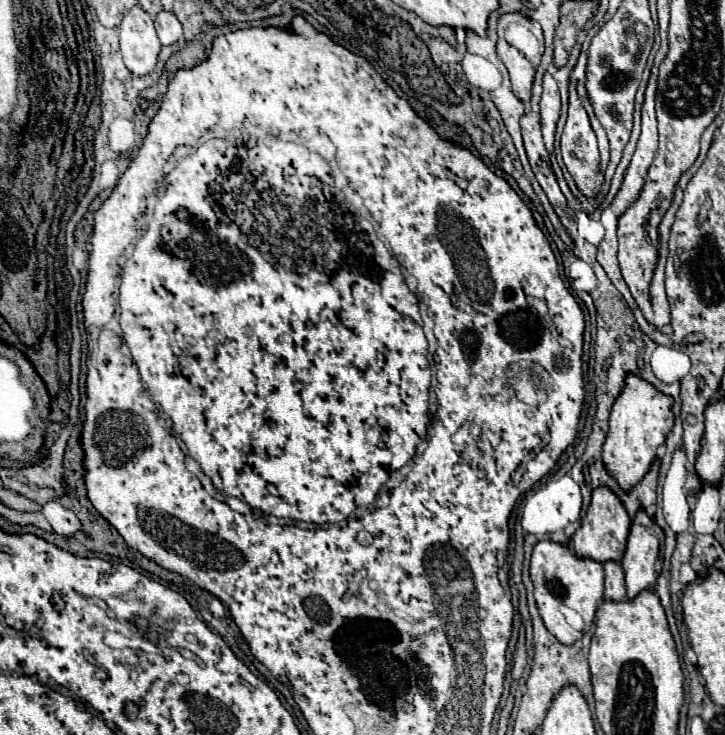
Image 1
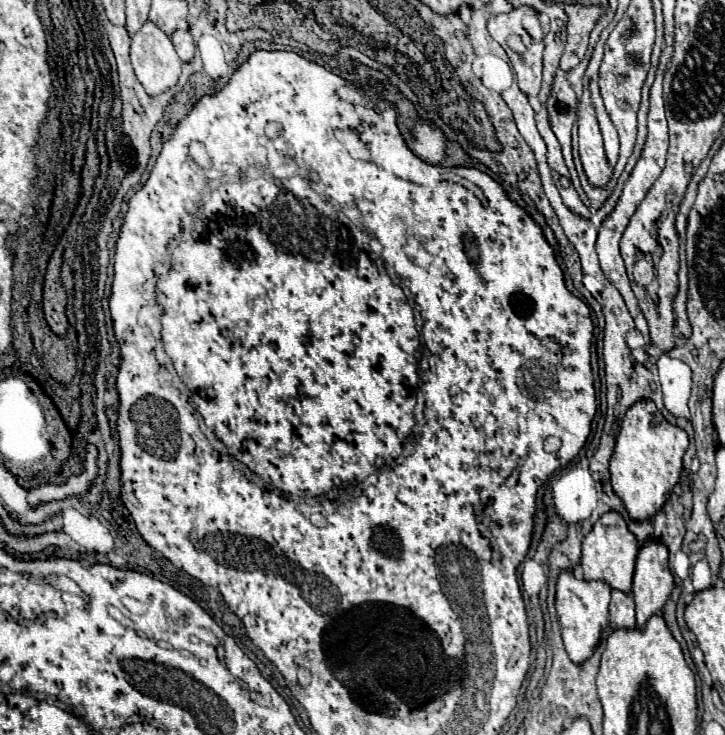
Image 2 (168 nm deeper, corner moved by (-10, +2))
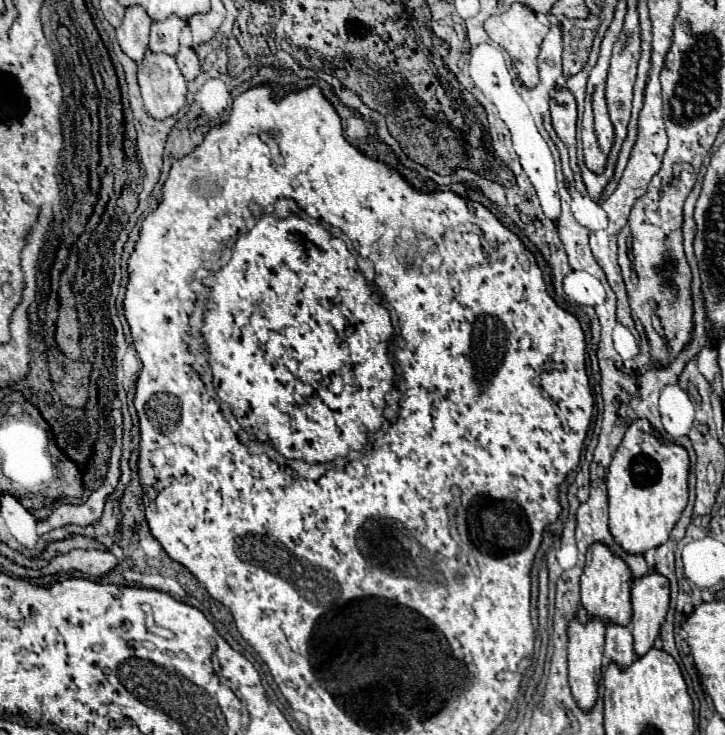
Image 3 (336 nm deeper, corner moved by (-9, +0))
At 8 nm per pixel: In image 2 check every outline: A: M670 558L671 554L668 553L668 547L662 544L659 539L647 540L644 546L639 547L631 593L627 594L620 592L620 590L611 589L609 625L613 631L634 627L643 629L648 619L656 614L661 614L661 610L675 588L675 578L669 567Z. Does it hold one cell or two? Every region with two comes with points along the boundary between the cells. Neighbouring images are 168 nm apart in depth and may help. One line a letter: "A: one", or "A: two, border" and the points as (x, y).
A: two, border (631, 592), (631, 598), (634, 603), (635, 624), (637, 626)

